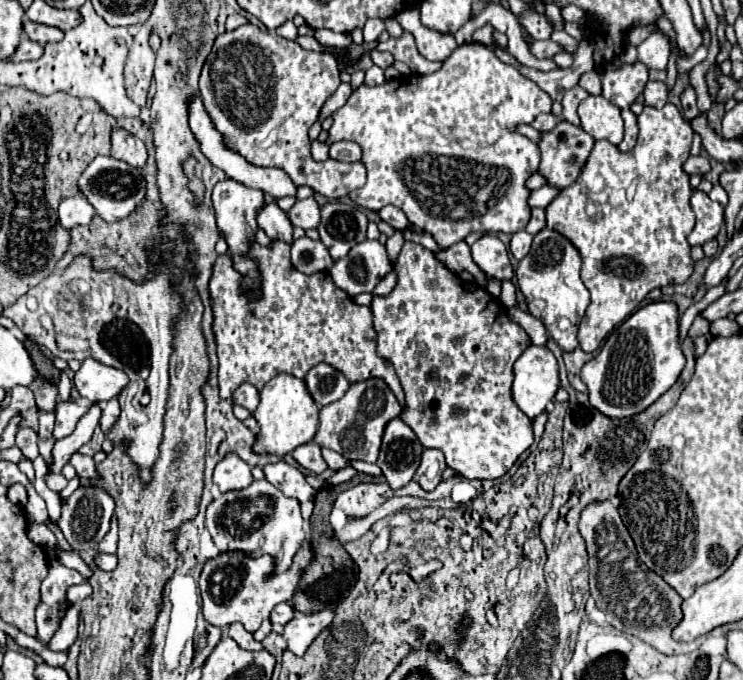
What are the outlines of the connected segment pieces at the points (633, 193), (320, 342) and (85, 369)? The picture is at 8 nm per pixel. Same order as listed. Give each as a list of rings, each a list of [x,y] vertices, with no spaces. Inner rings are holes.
[[[666,103],[662,109],[646,105],[638,115],[638,127],[638,143],[626,153],[608,141],[596,141],[576,183],[562,189],[546,207],[546,227],[564,235],[578,249],[584,285],[592,293],[592,303],[578,329],[578,343],[586,353],[594,353],[602,339],[638,307],[648,291],[670,283],[684,283],[694,267],[690,243],[686,241],[688,233],[694,229],[694,213],[688,203],[692,187],[688,183],[688,173],[682,169],[690,155],[694,131],[672,103]]]
[[[250,241],[248,257],[258,261],[258,271],[262,273],[262,289],[256,299],[246,297],[240,285],[242,275],[234,269],[230,251],[216,257],[208,281],[222,399],[230,399],[242,383],[250,383],[262,391],[278,373],[302,379],[314,365],[328,363],[344,373],[350,383],[382,377],[404,407],[404,393],[394,367],[376,351],[370,307],[356,305],[348,293],[342,293],[334,285],[328,271],[304,275],[294,269],[286,241],[272,241],[270,247]]]
[[[86,359],[74,377],[74,385],[90,403],[102,403],[116,397],[128,385],[128,377],[120,369]]]

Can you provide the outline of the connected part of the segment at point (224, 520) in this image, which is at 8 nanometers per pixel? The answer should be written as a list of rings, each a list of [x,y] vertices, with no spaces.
[[[266,479],[254,481],[240,491],[222,493],[222,497],[214,499],[206,509],[206,529],[220,553],[238,549],[248,557],[274,557],[274,573],[290,569],[294,553],[308,542],[298,501],[284,497],[284,493]]]

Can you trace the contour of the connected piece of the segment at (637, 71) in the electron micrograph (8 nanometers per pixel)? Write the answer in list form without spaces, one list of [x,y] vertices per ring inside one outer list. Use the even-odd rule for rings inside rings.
[[[642,61],[622,63],[614,71],[602,73],[602,95],[616,107],[630,107],[648,83],[648,69]]]

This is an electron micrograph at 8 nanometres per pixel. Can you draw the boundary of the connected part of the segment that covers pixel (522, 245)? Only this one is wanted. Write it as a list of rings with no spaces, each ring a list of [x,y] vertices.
[[[518,231],[512,235],[512,241],[510,241],[510,251],[514,255],[514,259],[524,259],[526,253],[530,251],[530,243],[532,243],[532,235],[528,235],[526,231]]]

